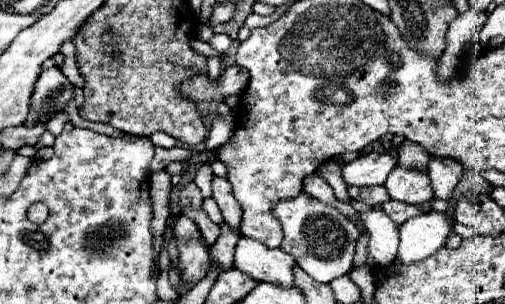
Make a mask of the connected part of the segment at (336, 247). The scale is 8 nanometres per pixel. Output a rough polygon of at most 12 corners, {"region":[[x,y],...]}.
{"region":[[302,191],[278,201],[280,247],[318,283],[352,269],[360,231]]}

